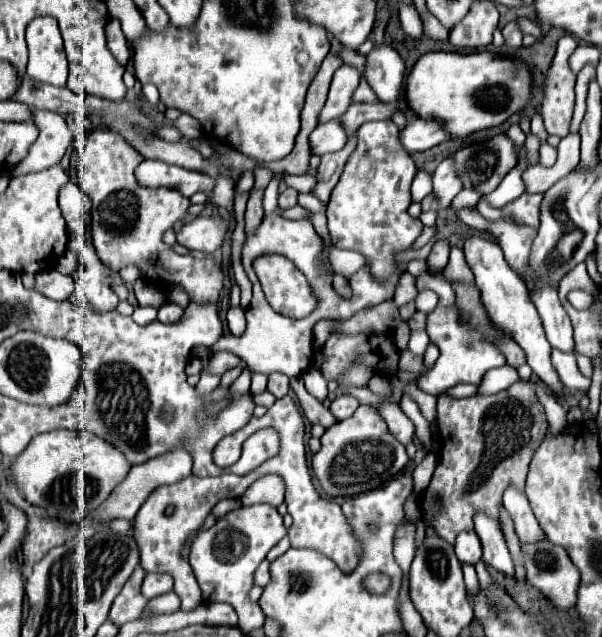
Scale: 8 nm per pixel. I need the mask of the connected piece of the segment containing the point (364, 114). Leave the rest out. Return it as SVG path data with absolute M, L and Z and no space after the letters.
M353 103L339 121L343 121L343 127L347 129L349 135L355 133L363 123L377 119L391 119L391 115L397 111L399 109L393 103Z

